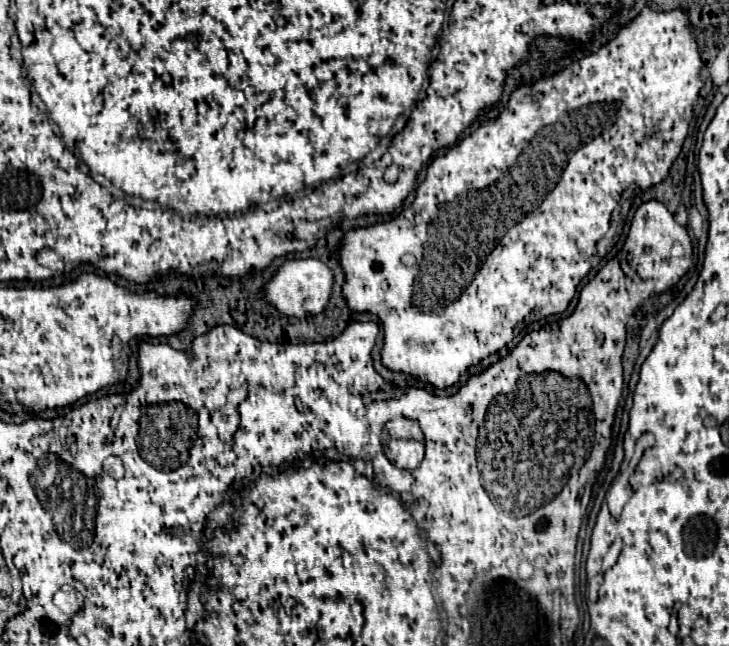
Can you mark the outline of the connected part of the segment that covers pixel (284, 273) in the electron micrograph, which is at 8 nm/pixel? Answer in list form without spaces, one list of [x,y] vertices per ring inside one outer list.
[[[292,259],[286,261],[280,271],[272,277],[272,281],[266,285],[266,301],[276,305],[278,311],[292,317],[306,317],[306,315],[318,315],[326,309],[334,285],[334,273],[328,265],[324,265],[320,259]]]

